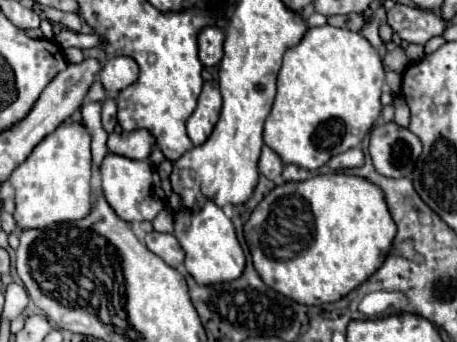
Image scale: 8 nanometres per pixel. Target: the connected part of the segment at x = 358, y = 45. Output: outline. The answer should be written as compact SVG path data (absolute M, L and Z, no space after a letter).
M333 25L311 27L301 43L287 49L277 77L277 95L265 121L263 139L283 159L309 171L333 155L359 145L381 115L383 63L375 47L361 35Z

